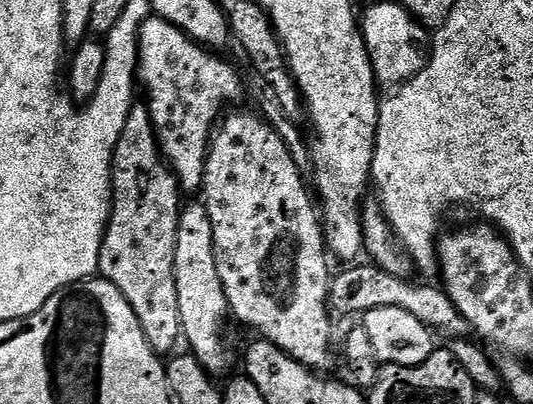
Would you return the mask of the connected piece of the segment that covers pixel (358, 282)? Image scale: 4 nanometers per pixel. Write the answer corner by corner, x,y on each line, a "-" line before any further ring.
353,263
341,274
334,276
329,283
329,307
334,314
342,313
345,317
364,315
367,311
375,311
375,307
403,307
419,319
434,334
446,333
449,339
465,339
470,336
471,330
467,319
459,315
459,307
451,303
451,299
445,294
444,288
433,285
415,285
415,281
391,275
391,271
383,271
372,263

